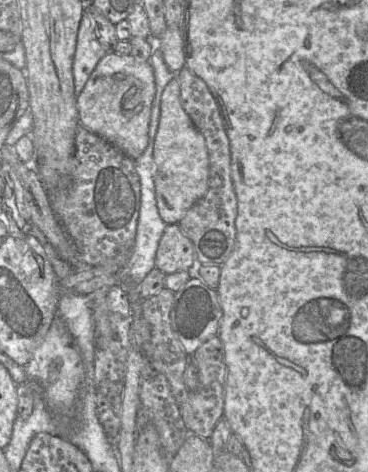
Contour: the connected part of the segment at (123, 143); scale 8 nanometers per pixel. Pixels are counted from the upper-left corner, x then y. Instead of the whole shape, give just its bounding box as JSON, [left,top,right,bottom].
[76,52,155,160]

